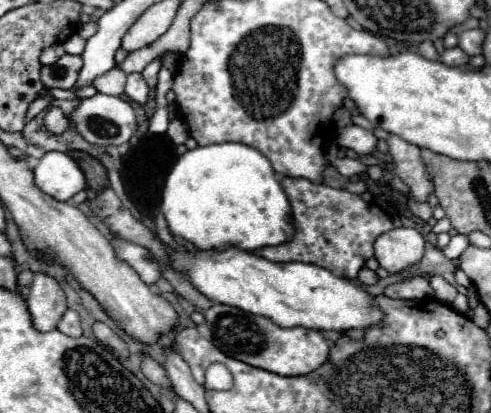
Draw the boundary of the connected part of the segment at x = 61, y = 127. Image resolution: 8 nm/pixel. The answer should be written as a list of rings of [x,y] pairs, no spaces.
[[[50,107],[48,113],[46,113],[46,117],[44,117],[44,125],[46,125],[46,129],[52,131],[52,133],[64,133],[70,123],[68,123],[68,117],[62,115],[62,109]]]

